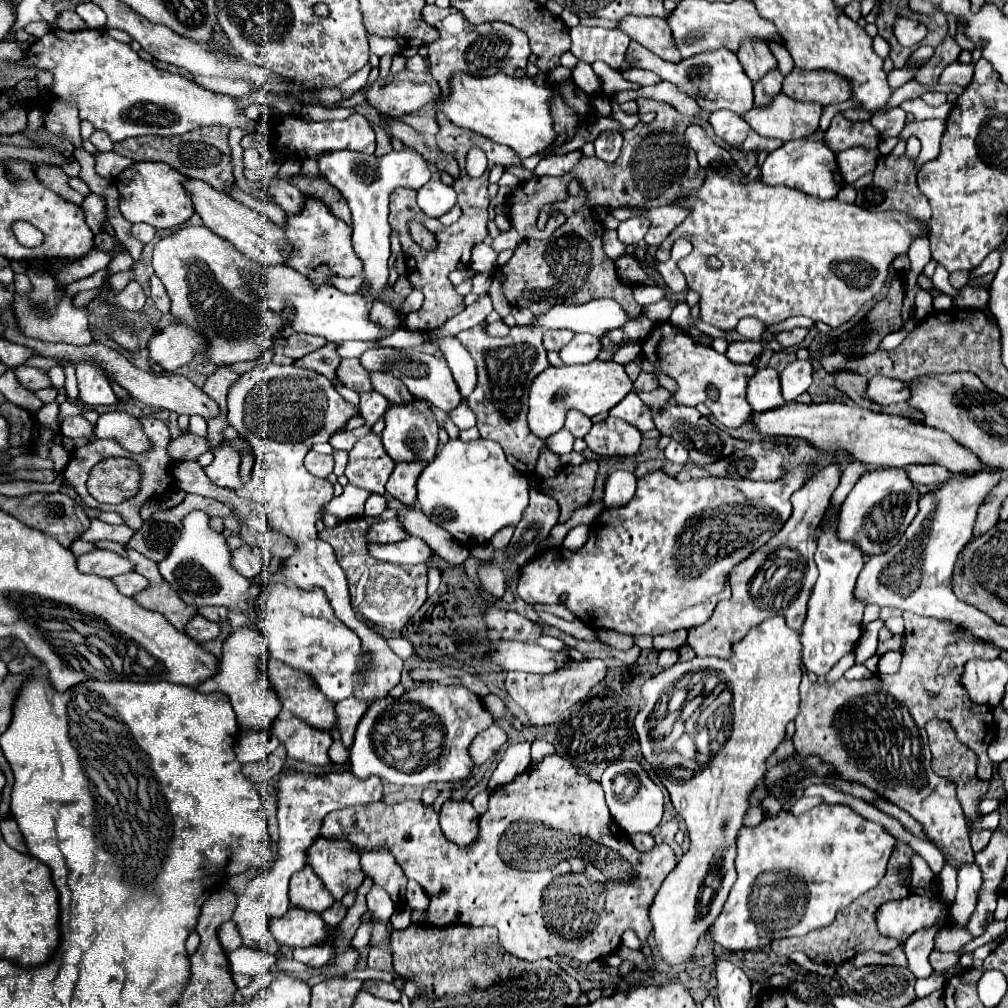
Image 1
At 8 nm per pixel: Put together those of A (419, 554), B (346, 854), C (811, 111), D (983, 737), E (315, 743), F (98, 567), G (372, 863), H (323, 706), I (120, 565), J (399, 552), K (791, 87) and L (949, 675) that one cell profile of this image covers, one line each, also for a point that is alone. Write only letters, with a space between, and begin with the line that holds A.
A J
B
C
D L
E
F I
G
H
K

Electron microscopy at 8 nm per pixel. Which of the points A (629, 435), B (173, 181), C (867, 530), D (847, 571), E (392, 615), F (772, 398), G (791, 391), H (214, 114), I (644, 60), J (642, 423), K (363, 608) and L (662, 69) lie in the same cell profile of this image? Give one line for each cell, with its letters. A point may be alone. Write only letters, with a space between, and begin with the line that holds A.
A
B
C
D
E K
F
G
H
I L
J

